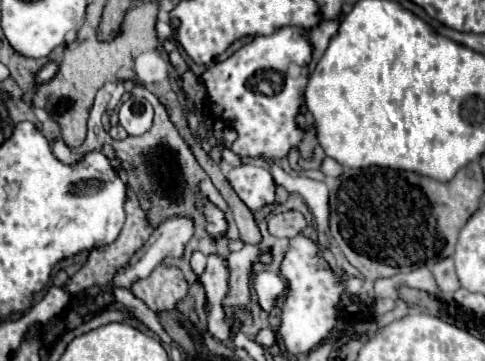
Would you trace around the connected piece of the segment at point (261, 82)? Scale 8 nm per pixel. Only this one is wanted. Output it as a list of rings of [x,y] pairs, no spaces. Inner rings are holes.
[[[282,27],[272,35],[256,35],[248,45],[232,53],[226,61],[208,67],[202,73],[202,81],[208,89],[210,103],[216,105],[220,117],[238,131],[238,139],[232,151],[240,157],[286,157],[290,147],[298,145],[302,157],[312,155],[314,131],[300,131],[294,125],[294,117],[302,107],[302,91],[306,87],[306,71],[288,71],[290,65],[308,67],[312,59],[312,43],[308,41],[308,29]]]

